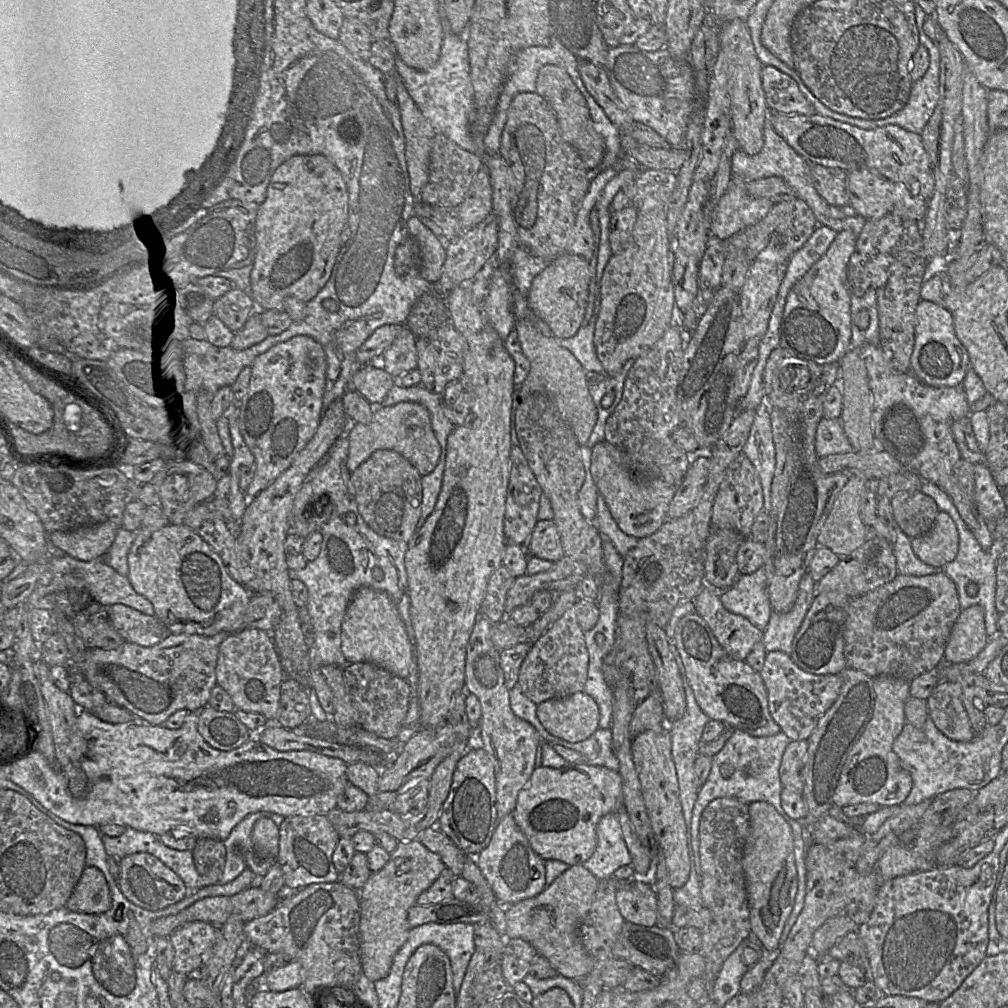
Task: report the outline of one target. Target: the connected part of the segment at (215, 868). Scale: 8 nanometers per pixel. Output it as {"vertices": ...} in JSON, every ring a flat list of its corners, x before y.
{"vertices":[[199,838,192,850,194,864,204,879,204,886,218,883,226,861,223,841,212,838]]}

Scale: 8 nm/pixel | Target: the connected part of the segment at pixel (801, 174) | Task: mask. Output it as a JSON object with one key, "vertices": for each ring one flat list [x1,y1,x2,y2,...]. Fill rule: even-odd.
{"vertices":[[766,116,764,122,764,144,762,150,755,155,748,155,739,148,731,158,731,173,734,178,741,178,744,181,755,180,777,176,782,178,797,193,798,198,804,200,814,212,814,215,821,225,822,204,826,201,816,191,810,177,810,163,799,155,772,127,771,121]]}

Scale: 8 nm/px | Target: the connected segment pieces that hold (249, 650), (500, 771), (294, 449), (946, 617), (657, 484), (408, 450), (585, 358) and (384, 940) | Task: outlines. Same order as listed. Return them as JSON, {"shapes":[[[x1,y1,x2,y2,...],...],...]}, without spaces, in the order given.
{"shapes":[[[246,628,229,634,219,645,215,676,216,685,228,693,235,709,262,714,269,723,275,723,285,673,270,632]],[[480,614,466,647,465,691,477,696,481,703,479,724,484,749,493,762,496,777,497,824,516,808,519,792,528,784,536,768,535,755,542,738,529,722,517,717,510,706,509,690,505,686,500,665,500,652,490,638,492,623]],[[297,335,258,355,251,365,248,391,240,406,239,430,255,458,256,470,245,494,255,497,279,477,315,434,323,414,327,361,323,347,310,336]],[[942,570,927,576,900,575,877,589,852,598,844,630,847,668,863,671,873,679,894,676,911,681,932,671,944,660,944,651,961,608,955,583]],[[606,440,592,448,590,471,598,493,603,496,611,516,625,534,638,539,647,537,667,520,671,499,679,485,662,479,638,478,632,472,625,453]],[[415,402,375,407,369,424,351,424,346,435,349,441,347,468,350,472,355,471,376,450,394,450,407,459,421,476,426,476,434,470,441,454,429,411,424,405]],[[591,315,588,321,583,321,578,332,571,338,557,339,557,343,569,350,580,362,584,370,596,371,608,377,601,362,597,358,594,345,594,330,597,315]],[[418,839,399,842,390,859,377,872,372,872,359,891,360,961,362,973,372,982,387,976,393,958,408,938,408,910,417,897,437,879,445,864]]]}

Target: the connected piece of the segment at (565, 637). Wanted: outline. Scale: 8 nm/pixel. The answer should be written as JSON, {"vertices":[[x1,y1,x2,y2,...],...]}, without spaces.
{"vertices":[[574,605,532,645,520,667,518,684,523,694,538,705,549,699,583,691,588,665,589,655]]}

